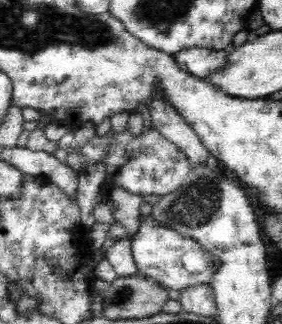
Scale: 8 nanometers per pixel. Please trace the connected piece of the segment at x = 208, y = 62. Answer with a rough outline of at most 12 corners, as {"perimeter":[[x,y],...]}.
{"perimeter":[[190,48],[174,60],[184,72],[205,79],[224,66],[227,51]]}

